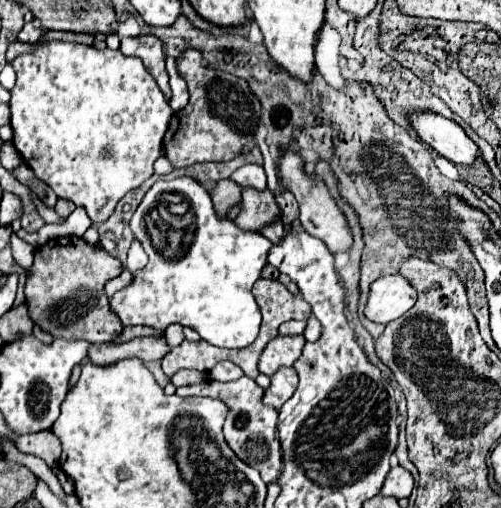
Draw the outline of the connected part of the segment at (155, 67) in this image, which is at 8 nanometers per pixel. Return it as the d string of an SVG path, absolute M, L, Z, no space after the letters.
M141 35L141 37L125 37L121 39L119 51L123 55L135 55L143 61L147 71L155 77L159 89L163 91L165 99L171 101L171 89L169 89L169 77L165 71L165 55L163 55L163 43L155 35Z

